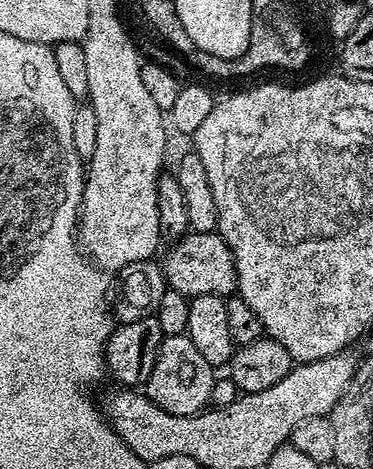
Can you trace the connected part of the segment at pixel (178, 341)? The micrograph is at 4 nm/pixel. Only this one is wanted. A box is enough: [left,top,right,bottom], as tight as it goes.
[146,334,217,415]

